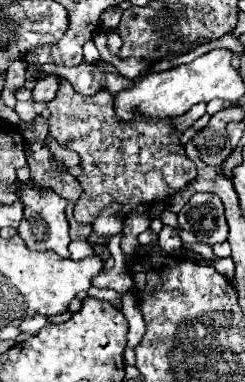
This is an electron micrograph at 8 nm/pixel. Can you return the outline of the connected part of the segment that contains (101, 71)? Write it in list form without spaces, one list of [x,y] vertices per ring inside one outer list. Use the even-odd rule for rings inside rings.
[[[98,60],[96,64],[78,64],[72,68],[54,66],[54,64],[40,64],[40,66],[28,66],[28,68],[44,70],[48,74],[58,74],[66,78],[72,84],[72,88],[82,96],[94,96],[100,90],[116,94],[134,84],[132,80],[120,76],[112,64],[106,64],[102,60]]]

